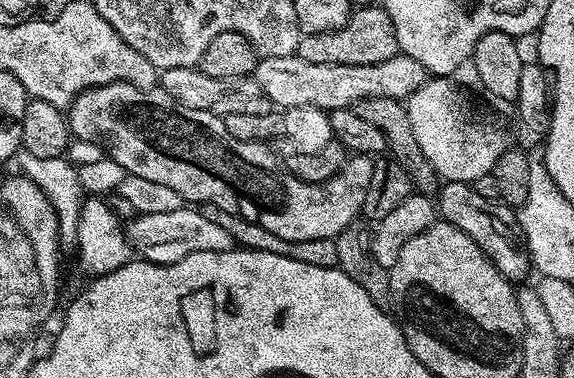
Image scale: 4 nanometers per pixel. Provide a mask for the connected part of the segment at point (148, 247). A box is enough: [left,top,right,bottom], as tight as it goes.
[125,206,237,264]

